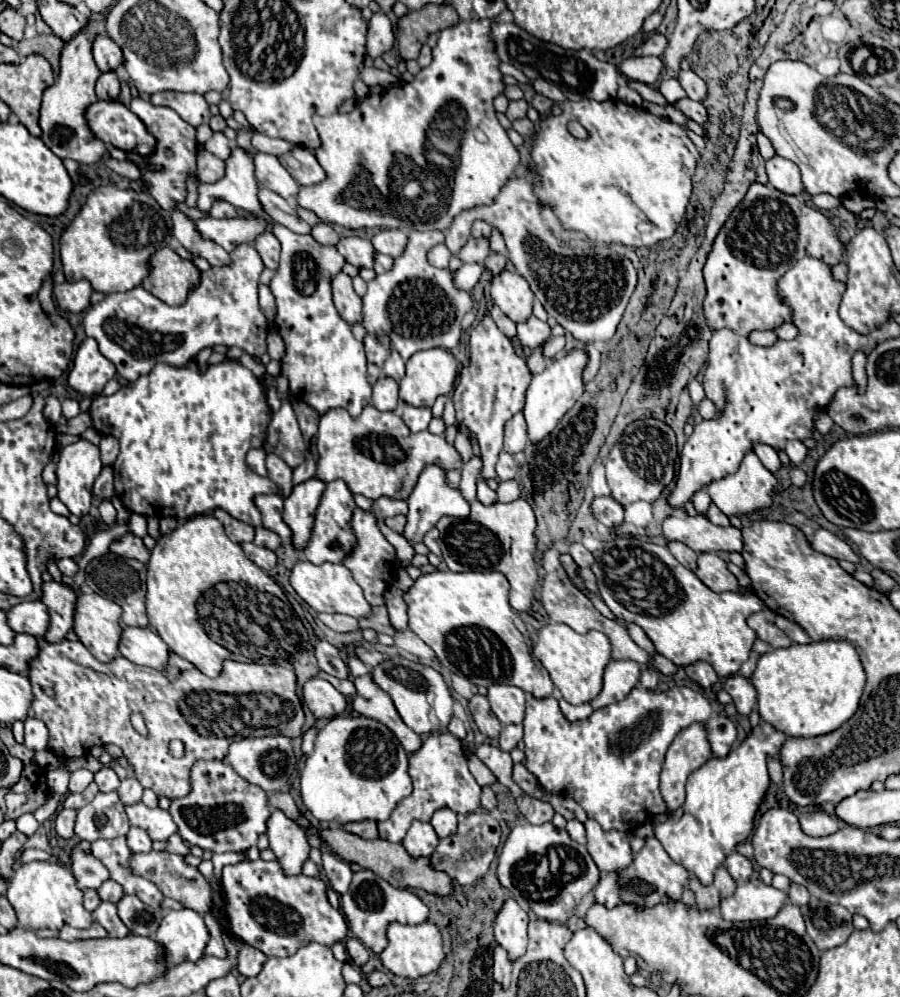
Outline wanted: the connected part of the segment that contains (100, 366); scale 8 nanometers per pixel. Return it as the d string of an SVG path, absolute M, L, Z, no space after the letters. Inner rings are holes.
M85 338L73 358L73 368L69 372L69 386L79 394L93 396L103 390L103 386L115 376L115 366L99 352L93 338Z

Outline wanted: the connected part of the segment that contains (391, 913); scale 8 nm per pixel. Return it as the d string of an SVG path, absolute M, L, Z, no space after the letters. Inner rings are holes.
M359 870L353 874L353 882L345 894L341 894L341 908L345 912L345 918L349 922L349 928L353 934L367 944L369 950L379 954L387 946L387 936L385 930L391 922L401 922L401 924L421 924L427 920L427 906L409 890L405 888L395 888L371 870Z

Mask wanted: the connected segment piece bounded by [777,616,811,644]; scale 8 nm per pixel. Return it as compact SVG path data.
M777 616L777 624L779 624L779 628L783 628L783 632L787 632L787 636L789 636L793 642L797 642L797 644L807 644L807 642L811 642L811 638L807 636L807 632L805 632L799 624L795 624L795 622L791 622L791 620L783 618L783 616Z

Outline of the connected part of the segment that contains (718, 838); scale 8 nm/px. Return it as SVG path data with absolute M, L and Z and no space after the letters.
M761 720L751 734L735 750L731 750L725 758L711 758L701 768L691 772L687 778L687 802L671 814L669 820L653 824L653 832L657 840L663 844L665 852L681 866L685 866L693 876L701 880L701 884L711 884L713 874L717 866L725 862L725 858L733 852L733 848L741 842L745 842L753 832L753 818L759 810L759 804L763 802L767 790L769 790L769 772L767 770L767 758L779 758L781 746L787 740L787 736L771 726L769 722Z

